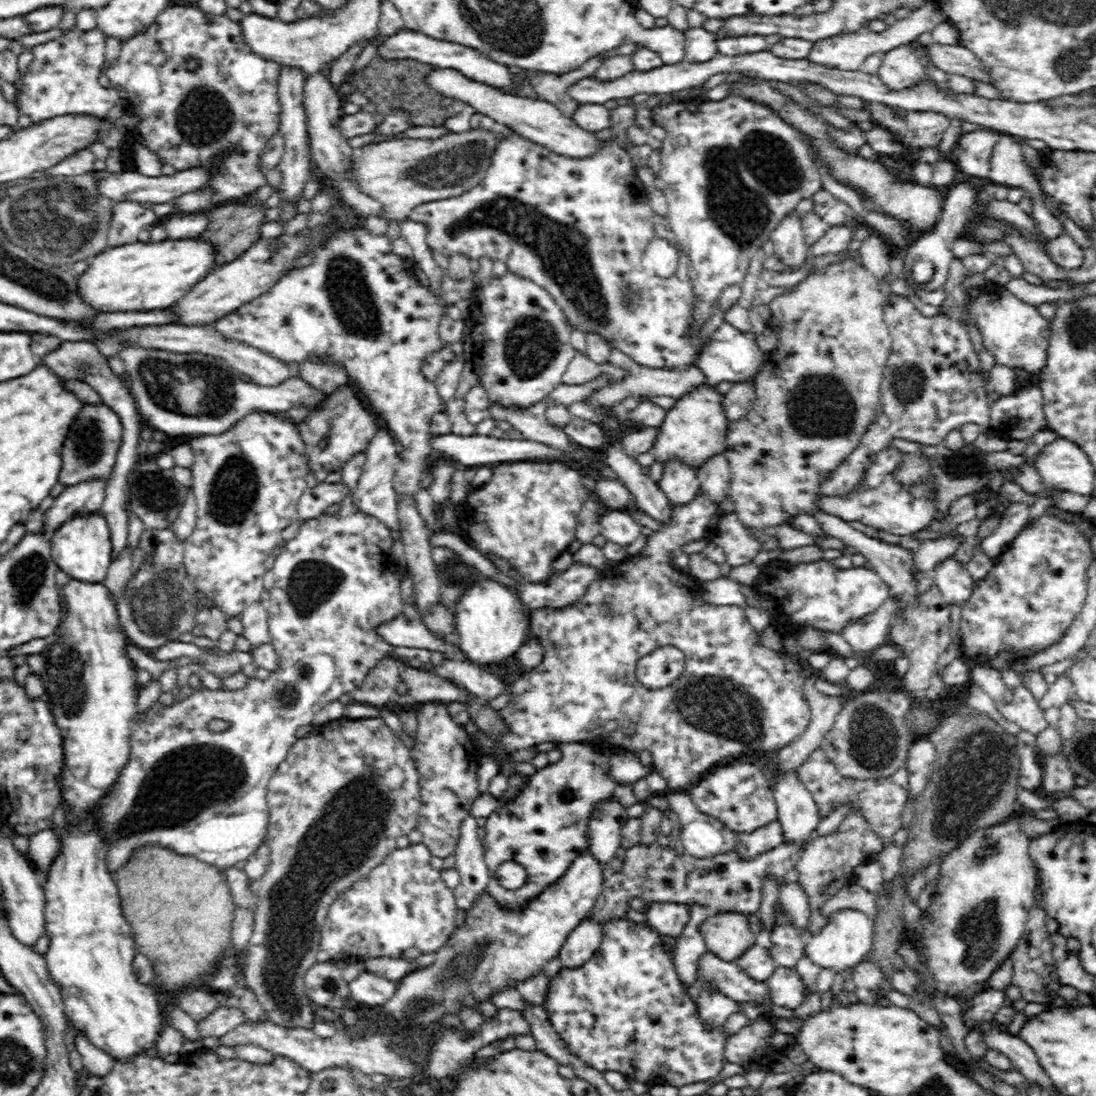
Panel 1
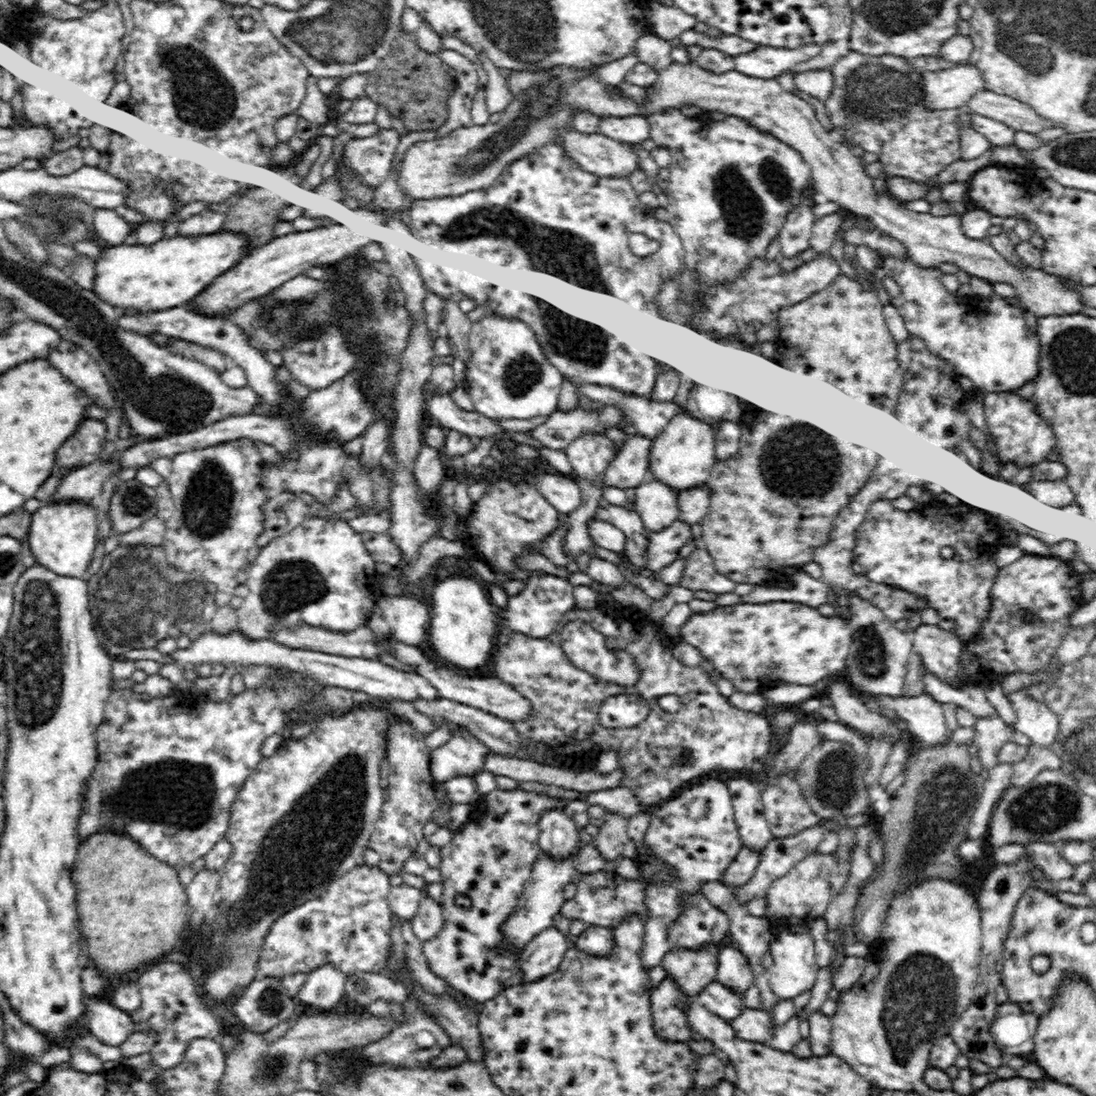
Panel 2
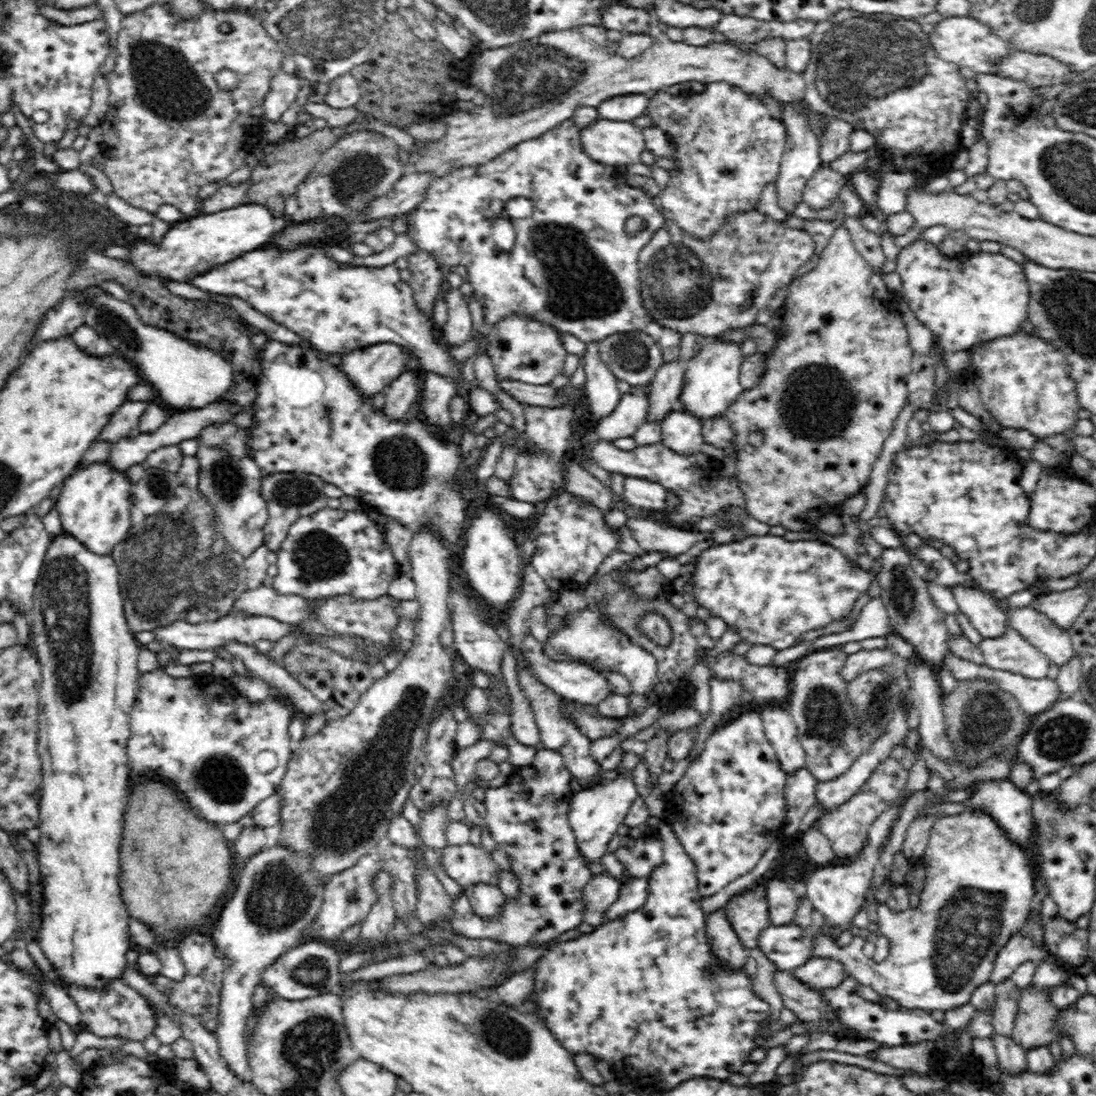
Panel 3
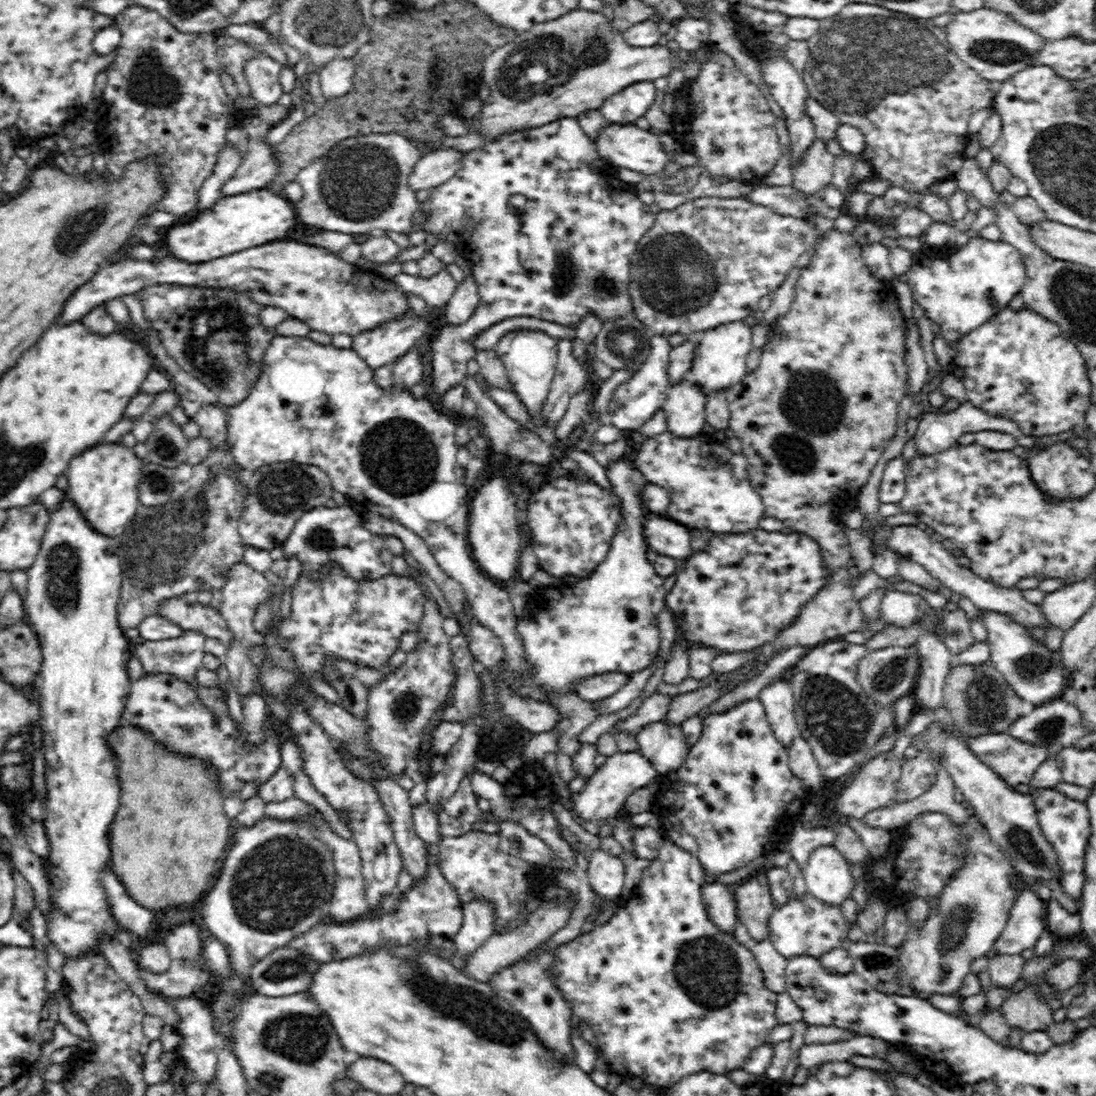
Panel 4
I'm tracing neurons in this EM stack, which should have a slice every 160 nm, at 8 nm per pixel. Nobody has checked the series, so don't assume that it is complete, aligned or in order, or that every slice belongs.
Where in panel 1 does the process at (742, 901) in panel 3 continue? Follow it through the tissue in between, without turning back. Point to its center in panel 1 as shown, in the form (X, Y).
(728, 935)

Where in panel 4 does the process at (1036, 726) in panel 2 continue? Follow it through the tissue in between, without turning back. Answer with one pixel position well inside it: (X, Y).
(919, 546)

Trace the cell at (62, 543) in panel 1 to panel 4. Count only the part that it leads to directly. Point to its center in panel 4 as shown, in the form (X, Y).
(103, 482)

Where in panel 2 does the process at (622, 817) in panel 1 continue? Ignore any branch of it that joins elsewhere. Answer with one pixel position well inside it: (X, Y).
(558, 834)

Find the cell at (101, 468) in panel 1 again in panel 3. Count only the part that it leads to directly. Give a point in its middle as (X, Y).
(129, 414)

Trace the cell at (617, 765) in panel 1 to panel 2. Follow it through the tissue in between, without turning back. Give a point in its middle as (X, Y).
(623, 801)

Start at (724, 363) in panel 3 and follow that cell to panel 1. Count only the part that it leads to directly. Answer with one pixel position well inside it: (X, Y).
(695, 430)

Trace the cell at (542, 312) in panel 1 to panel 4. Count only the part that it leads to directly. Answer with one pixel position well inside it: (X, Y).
(530, 357)

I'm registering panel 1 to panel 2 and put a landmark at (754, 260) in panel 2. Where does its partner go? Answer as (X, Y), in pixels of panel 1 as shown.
(749, 241)

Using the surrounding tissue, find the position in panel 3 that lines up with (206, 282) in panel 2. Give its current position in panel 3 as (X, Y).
(213, 271)

